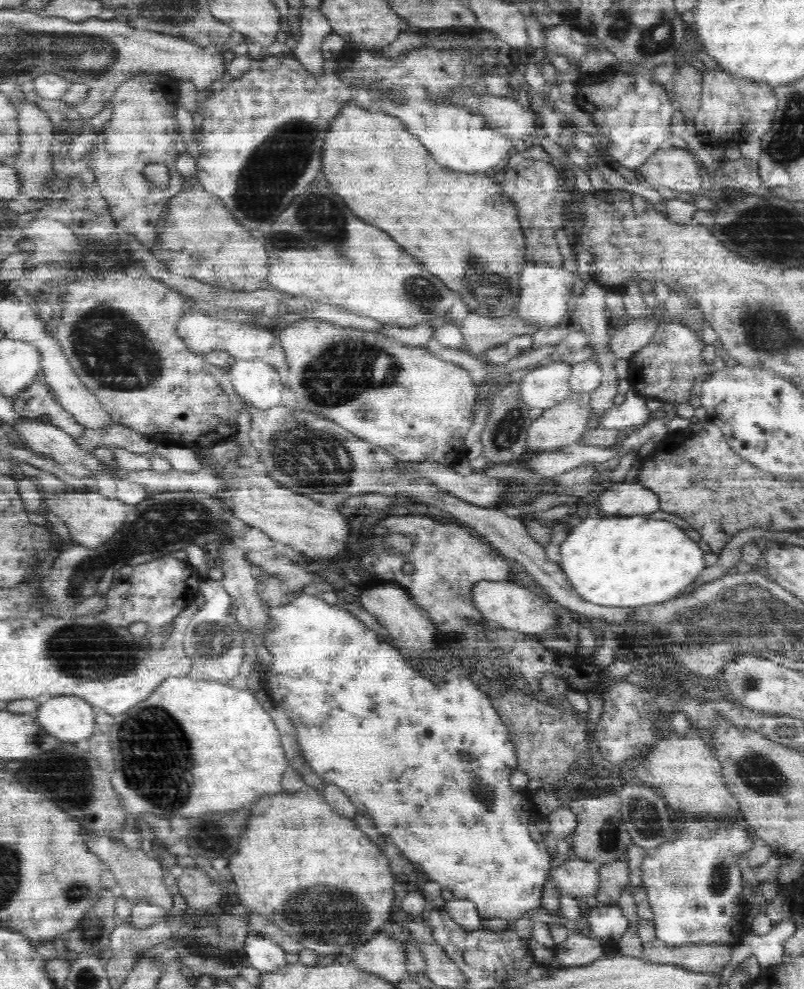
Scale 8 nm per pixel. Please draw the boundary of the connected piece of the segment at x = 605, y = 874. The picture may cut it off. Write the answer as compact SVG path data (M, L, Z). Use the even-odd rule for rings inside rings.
M618 859L600 866L602 886L596 896L600 906L614 906L626 889L634 888L627 860Z

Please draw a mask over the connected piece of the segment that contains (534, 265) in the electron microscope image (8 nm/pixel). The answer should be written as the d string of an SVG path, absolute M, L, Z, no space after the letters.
M529 262L521 274L521 297L516 310L522 316L546 322L546 328L557 325L566 314L571 302L584 283L583 276L578 271L567 270L551 263Z

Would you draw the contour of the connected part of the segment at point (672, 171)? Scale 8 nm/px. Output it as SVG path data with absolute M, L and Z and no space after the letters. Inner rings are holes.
M660 149L657 150L637 170L640 179L645 179L652 186L666 186L678 192L696 192L701 187L700 172L697 168L693 154L687 149Z

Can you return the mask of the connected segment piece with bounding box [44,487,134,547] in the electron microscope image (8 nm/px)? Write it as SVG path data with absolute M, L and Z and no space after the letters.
M81 487L60 495L49 495L44 492L44 496L48 510L65 521L66 532L72 536L74 542L85 547L102 547L107 543L110 537L124 526L128 514L134 507L114 498L104 498L98 492L86 493Z

